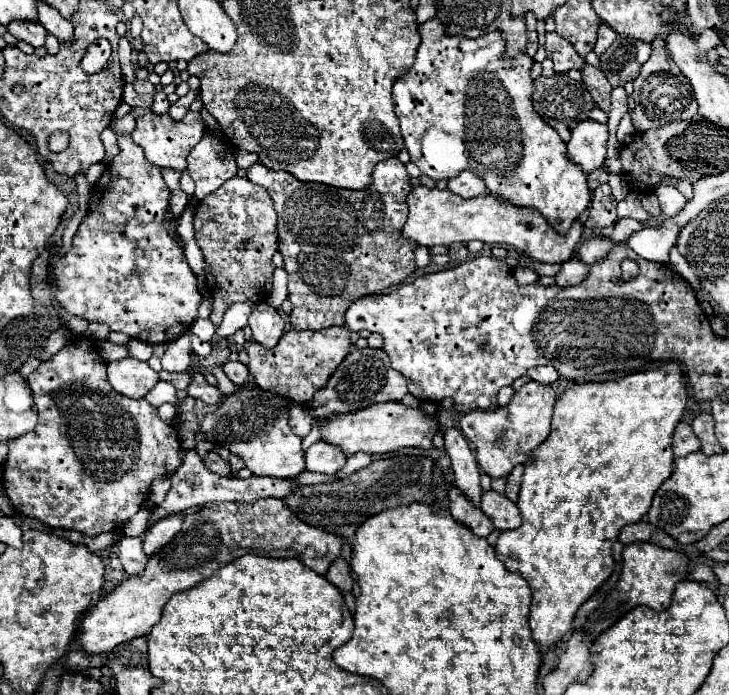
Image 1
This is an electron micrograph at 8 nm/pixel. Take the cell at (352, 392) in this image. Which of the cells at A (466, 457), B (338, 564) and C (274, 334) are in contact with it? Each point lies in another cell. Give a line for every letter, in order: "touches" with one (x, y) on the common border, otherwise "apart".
A: apart
B: apart
C: apart

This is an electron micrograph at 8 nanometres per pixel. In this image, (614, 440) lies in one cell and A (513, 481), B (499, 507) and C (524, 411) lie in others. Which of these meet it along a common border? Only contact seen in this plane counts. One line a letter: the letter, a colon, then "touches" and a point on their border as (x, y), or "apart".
A: touches (520, 483)
B: touches (521, 519)
C: touches (548, 434)

